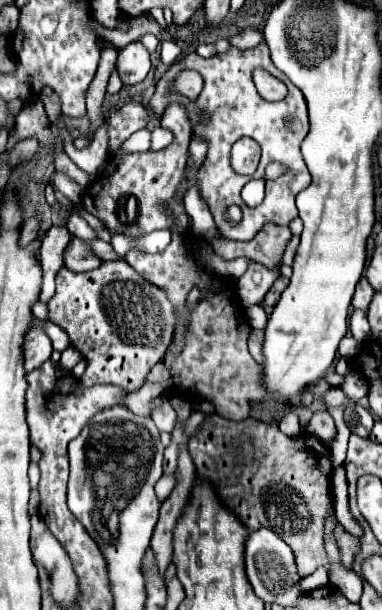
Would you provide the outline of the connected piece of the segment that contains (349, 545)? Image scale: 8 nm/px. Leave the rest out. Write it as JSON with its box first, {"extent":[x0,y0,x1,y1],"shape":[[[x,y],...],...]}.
{"extent":[336,524,358,568],"shape":[[[336,524],[336,542],[338,542],[338,548],[340,548],[340,554],[342,554],[342,562],[346,568],[350,568],[350,562],[354,558],[354,554],[358,552],[358,538],[354,538],[352,534],[348,534],[340,524]]]}

